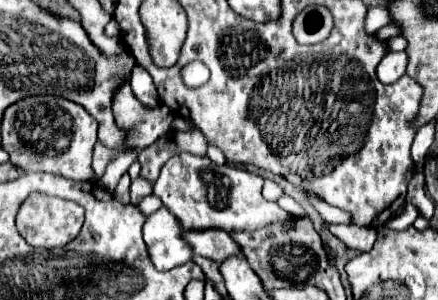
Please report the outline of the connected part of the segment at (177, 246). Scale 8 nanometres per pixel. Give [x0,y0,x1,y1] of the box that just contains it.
[143,206,193,270]

